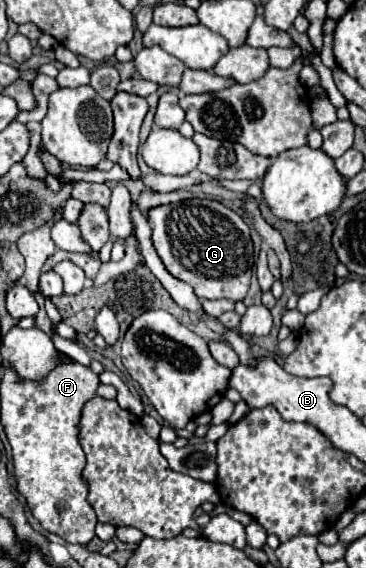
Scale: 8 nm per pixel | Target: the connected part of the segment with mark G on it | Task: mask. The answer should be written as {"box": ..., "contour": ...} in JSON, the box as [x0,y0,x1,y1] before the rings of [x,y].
{"box":[148,200,254,300],"contour":[[[184,200],[152,208],[148,220],[154,232],[154,248],[174,278],[190,284],[198,298],[244,300],[250,286],[254,252],[250,228],[240,214],[214,200]]]}

